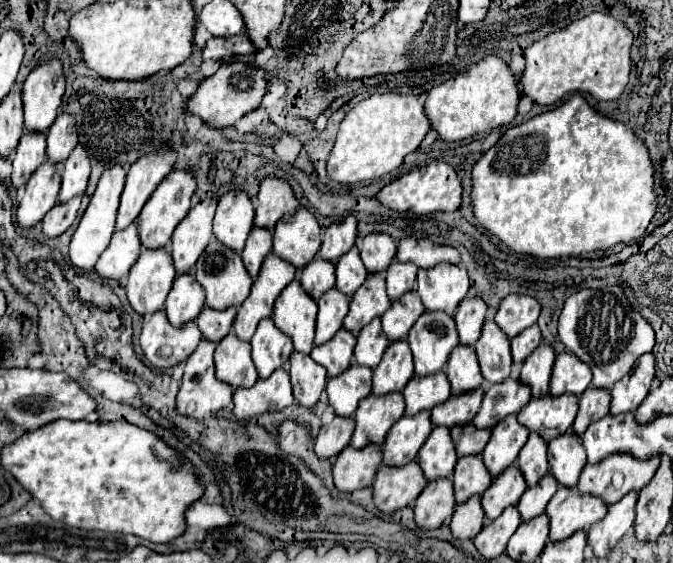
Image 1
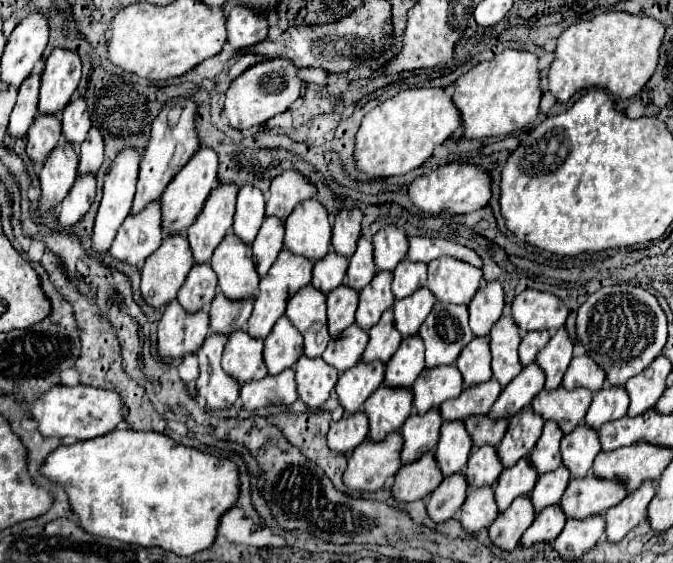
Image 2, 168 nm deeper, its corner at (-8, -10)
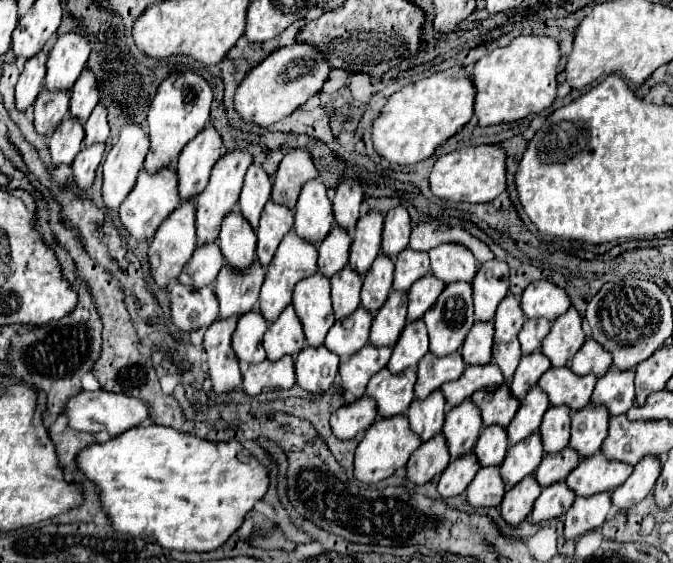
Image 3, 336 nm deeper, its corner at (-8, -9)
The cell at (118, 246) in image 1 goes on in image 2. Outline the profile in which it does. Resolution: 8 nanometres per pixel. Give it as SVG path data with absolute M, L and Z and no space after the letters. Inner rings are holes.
M155 201L149 203L149 207L145 207L139 215L129 215L125 219L109 253L113 259L141 269L143 261L159 249L161 241L161 211L159 201Z

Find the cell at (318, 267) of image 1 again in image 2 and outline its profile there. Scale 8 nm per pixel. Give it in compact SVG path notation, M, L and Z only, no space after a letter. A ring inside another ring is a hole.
M329 251L323 259L315 263L311 285L319 289L323 295L329 295L329 291L343 285L345 271L347 271L347 259Z

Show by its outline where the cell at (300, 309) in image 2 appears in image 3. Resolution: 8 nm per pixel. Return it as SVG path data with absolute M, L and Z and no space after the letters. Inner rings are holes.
M315 272L313 276L297 282L293 306L303 324L309 346L321 346L335 322L329 278L325 278L321 272Z

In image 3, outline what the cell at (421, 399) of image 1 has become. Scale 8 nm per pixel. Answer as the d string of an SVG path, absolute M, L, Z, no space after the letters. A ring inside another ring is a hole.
M427 352L425 358L417 364L417 384L415 396L427 398L433 390L441 388L441 384L457 380L465 370L465 362L461 354L449 354L449 358L437 358L435 354Z

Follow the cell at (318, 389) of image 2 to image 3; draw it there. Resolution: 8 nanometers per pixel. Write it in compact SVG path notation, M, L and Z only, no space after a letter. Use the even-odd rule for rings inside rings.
M305 346L295 360L297 384L313 394L321 394L329 390L335 380L339 366L339 356L327 350L325 346Z

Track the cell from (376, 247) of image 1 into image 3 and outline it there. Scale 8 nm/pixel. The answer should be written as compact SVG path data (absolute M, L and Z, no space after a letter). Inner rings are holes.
M395 206L385 214L385 228L383 228L383 254L395 258L401 250L407 248L411 234L409 212L405 206Z

